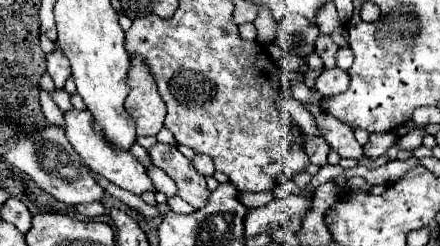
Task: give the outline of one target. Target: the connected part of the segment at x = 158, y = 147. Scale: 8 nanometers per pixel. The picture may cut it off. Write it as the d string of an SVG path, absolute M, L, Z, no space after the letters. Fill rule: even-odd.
M154 144L148 149L150 160L154 166L158 166L160 170L164 170L178 186L178 196L182 200L186 200L188 204L192 204L194 208L204 208L208 198L210 198L210 190L206 186L206 178L200 176L190 160L182 155L176 146L168 144Z

